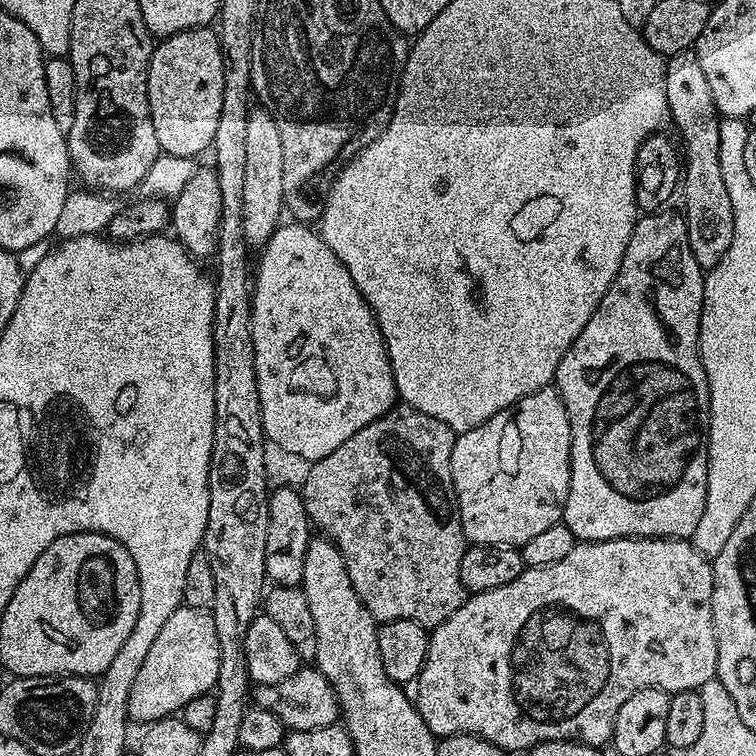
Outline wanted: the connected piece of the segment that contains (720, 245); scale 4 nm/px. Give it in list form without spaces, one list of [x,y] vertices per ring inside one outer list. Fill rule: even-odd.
[[[689,50],[667,57],[664,69],[666,70],[666,102],[668,103],[670,120],[671,123],[676,123],[676,128],[680,131],[681,138],[684,139],[684,148],[682,144],[682,196],[684,192],[684,204],[688,209],[683,209],[682,215],[686,223],[688,223],[690,250],[694,250],[694,258],[698,262],[698,266],[707,270],[718,266],[718,262],[722,262],[722,254],[726,254],[726,250],[730,250],[730,242],[734,239],[734,211],[730,204],[729,191],[726,189],[725,183],[722,182],[721,163],[719,161],[719,126],[721,117],[717,113],[714,94],[710,94],[710,86],[706,82],[706,73],[703,72],[702,65],[698,63],[695,51]]]

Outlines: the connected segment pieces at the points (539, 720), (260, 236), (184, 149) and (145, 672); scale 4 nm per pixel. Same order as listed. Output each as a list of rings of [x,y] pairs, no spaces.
[[[627,536],[617,540],[577,542],[574,550],[570,550],[566,558],[554,562],[554,566],[525,567],[524,572],[514,578],[514,582],[506,582],[506,586],[469,595],[464,604],[458,606],[458,610],[454,610],[450,618],[446,618],[446,622],[431,629],[428,634],[426,662],[414,681],[414,703],[433,736],[481,736],[483,740],[489,740],[508,754],[527,753],[536,744],[551,740],[576,740],[580,744],[593,746],[607,745],[612,739],[614,722],[618,718],[618,710],[622,710],[622,702],[638,694],[638,690],[660,688],[669,694],[694,692],[706,682],[717,679],[718,642],[712,617],[713,594],[712,560],[696,549],[691,539]]]
[[[256,106],[249,111],[246,122],[246,170],[242,189],[242,234],[246,234],[249,249],[263,249],[264,243],[280,227],[285,212],[282,137],[278,135],[278,122],[265,108]]]
[[[211,27],[191,28],[173,36],[165,36],[153,47],[148,67],[148,101],[161,153],[196,158],[199,157],[199,152],[207,153],[211,149],[218,126],[218,114],[222,110],[223,85],[224,59],[220,38]]]
[[[187,606],[174,610],[131,677],[129,721],[136,723],[137,720],[141,726],[147,726],[167,716],[176,716],[186,702],[209,695],[216,686],[219,661],[218,630],[214,630],[211,611]]]

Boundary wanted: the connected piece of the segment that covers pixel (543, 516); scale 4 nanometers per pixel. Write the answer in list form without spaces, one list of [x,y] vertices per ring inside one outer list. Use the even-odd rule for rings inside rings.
[[[555,387],[540,388],[534,394],[522,398],[515,406],[494,414],[494,418],[486,418],[478,426],[459,433],[454,442],[454,450],[450,454],[450,474],[454,482],[454,490],[460,507],[460,517],[464,527],[464,539],[472,544],[507,544],[509,546],[523,546],[530,542],[530,538],[542,534],[542,530],[561,523],[564,518],[566,498],[570,494],[570,418],[566,414],[566,406],[562,402]]]

